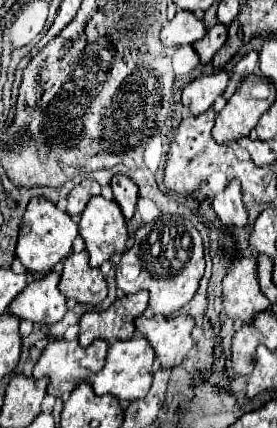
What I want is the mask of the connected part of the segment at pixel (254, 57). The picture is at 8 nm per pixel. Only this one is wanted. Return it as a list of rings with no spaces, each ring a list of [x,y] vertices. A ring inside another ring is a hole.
[[[248,51],[244,57],[240,57],[240,61],[234,65],[234,71],[232,71],[232,77],[224,89],[224,99],[232,97],[234,91],[240,87],[242,79],[246,79],[250,73],[256,73],[258,69],[258,53],[256,51]]]

